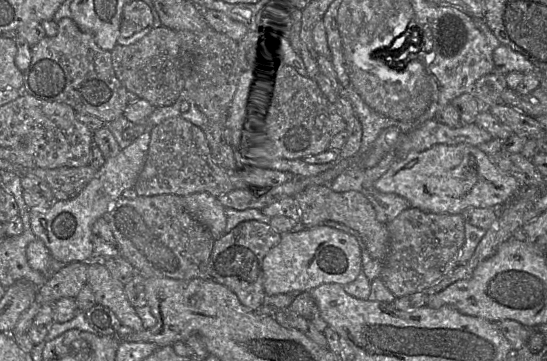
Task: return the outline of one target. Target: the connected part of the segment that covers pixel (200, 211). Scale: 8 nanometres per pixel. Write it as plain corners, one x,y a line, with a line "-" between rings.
198,192
182,197
182,202
187,212
209,230
213,239
225,233
226,211
217,197

